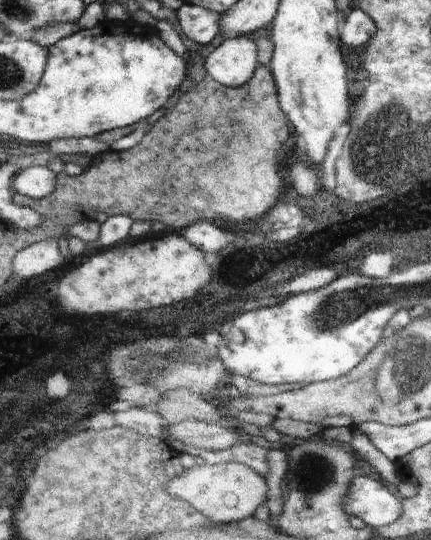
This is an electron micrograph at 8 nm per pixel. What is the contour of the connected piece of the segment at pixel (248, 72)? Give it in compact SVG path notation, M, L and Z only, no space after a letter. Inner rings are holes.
M247 36L226 38L206 58L208 77L231 88L248 83L257 71L256 44Z

